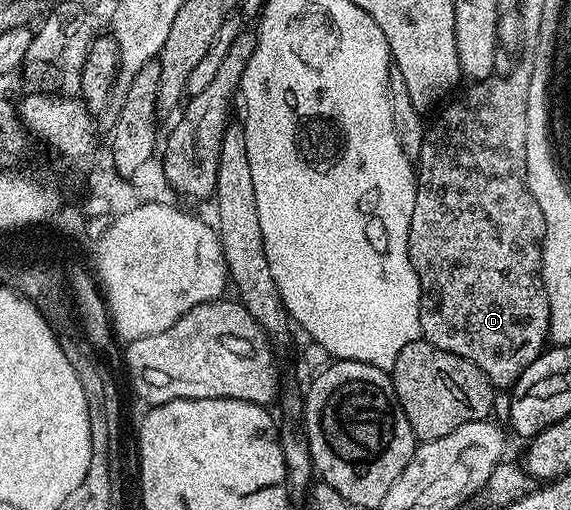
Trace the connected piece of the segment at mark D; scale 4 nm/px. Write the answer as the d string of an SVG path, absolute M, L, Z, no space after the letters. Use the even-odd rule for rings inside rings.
M526 62L522 70L512 68L507 74L471 81L470 87L463 92L462 98L456 99L455 102L447 101L441 107L442 115L434 123L426 126L424 144L416 160L418 191L412 212L412 224L408 232L408 252L412 260L412 268L418 274L422 289L422 303L420 304L422 338L433 346L459 354L472 364L476 364L476 368L480 368L480 372L484 372L484 376L488 376L488 380L496 388L513 387L514 381L522 375L524 368L528 368L528 364L532 364L532 360L539 358L543 350L547 349L550 337L550 305L546 295L546 286L542 282L542 241L546 238L546 221L544 212L540 212L540 204L536 204L536 196L532 196L526 183L525 142L528 136L528 123L525 120L525 114L528 108L531 76L530 62Z

